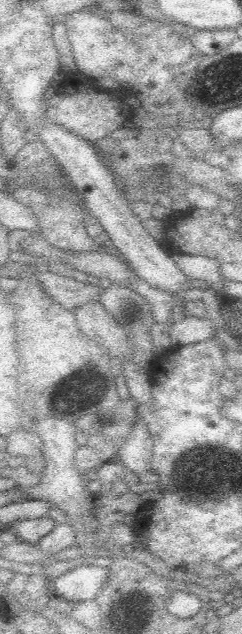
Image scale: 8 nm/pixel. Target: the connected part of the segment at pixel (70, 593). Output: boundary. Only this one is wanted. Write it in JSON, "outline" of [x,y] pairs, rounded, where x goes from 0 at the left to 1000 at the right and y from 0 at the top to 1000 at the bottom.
{"outline":[[[326,893],[227,915],[227,937],[302,950],[376,946],[376,940],[393,940],[393,931],[409,931],[426,918],[442,918],[442,912],[450,912],[442,896]]]}

